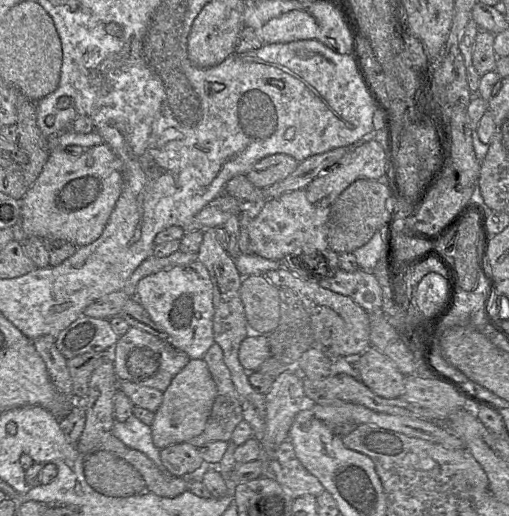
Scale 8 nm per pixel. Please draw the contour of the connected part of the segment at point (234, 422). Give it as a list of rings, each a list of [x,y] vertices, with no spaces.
[[[215,342],[203,360],[207,363],[217,393],[204,431],[188,441],[197,448],[214,441],[229,443],[234,429],[243,420],[242,407],[220,345]]]

